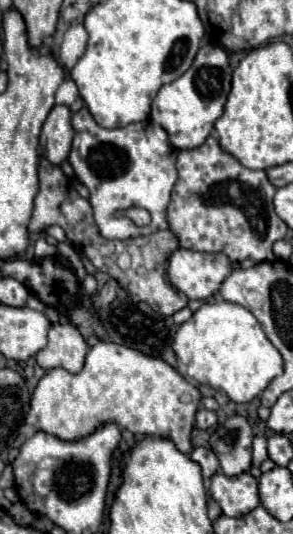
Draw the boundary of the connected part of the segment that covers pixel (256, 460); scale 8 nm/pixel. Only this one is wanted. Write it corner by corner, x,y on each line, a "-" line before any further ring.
255,437
253,439
253,465
259,467
267,459
267,439

